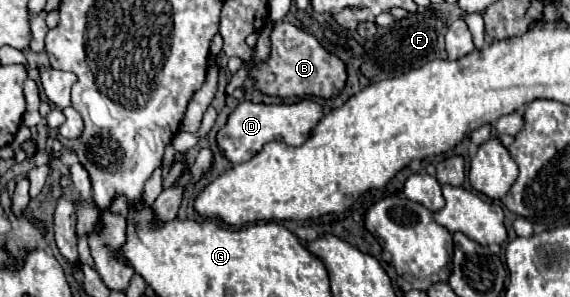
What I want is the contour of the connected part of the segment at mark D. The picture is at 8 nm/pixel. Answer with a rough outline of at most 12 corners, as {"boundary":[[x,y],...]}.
{"boundary":[[241,101],[217,133],[231,163],[269,141],[301,145],[323,111],[315,101]]}

